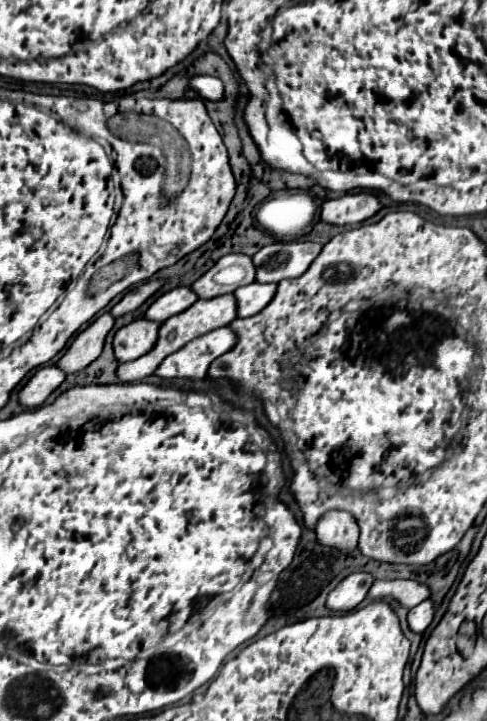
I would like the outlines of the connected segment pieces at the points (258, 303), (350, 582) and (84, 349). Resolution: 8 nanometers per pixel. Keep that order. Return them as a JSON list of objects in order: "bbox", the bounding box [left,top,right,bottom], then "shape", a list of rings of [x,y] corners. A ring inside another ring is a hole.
[{"bbox":[235,281,277,317],"shape":[[[257,281],[251,285],[239,287],[239,291],[235,291],[239,317],[251,317],[261,309],[265,309],[275,297],[275,291],[277,291],[275,283],[257,283]]]},{"bbox":[327,573,373,611],"shape":[[[351,573],[345,577],[327,597],[327,609],[331,611],[353,611],[373,585],[373,575],[369,573]]]},{"bbox":[57,313,115,373],"shape":[[[103,313],[99,319],[95,319],[85,331],[81,331],[71,347],[65,351],[65,355],[59,359],[57,367],[65,373],[77,373],[85,369],[89,363],[93,363],[101,351],[107,333],[111,331],[115,319],[111,313]]]}]

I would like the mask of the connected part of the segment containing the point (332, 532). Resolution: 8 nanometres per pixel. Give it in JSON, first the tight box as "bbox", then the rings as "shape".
{"bbox":[315,509,359,551],"shape":[[[333,509],[319,517],[315,525],[319,543],[327,547],[339,547],[339,551],[353,551],[359,539],[359,527],[349,511]]]}

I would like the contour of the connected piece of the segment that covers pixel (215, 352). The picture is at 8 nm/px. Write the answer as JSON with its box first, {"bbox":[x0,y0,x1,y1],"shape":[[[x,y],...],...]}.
{"bbox":[155,327,237,379],"shape":[[[221,327],[219,331],[209,331],[209,335],[203,335],[187,347],[175,351],[175,355],[169,355],[155,375],[161,379],[203,379],[207,375],[209,365],[223,353],[231,351],[237,343],[235,331],[231,327]]]}

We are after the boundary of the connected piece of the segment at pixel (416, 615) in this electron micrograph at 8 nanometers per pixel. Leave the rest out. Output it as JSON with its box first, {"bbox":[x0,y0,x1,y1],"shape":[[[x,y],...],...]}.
{"bbox":[407,599,435,633],"shape":[[[425,599],[425,601],[419,603],[417,607],[413,607],[413,609],[409,611],[409,615],[407,615],[407,621],[409,621],[411,631],[423,633],[423,631],[431,625],[433,615],[435,615],[435,611],[433,611],[433,601],[431,601],[431,599]]]}

